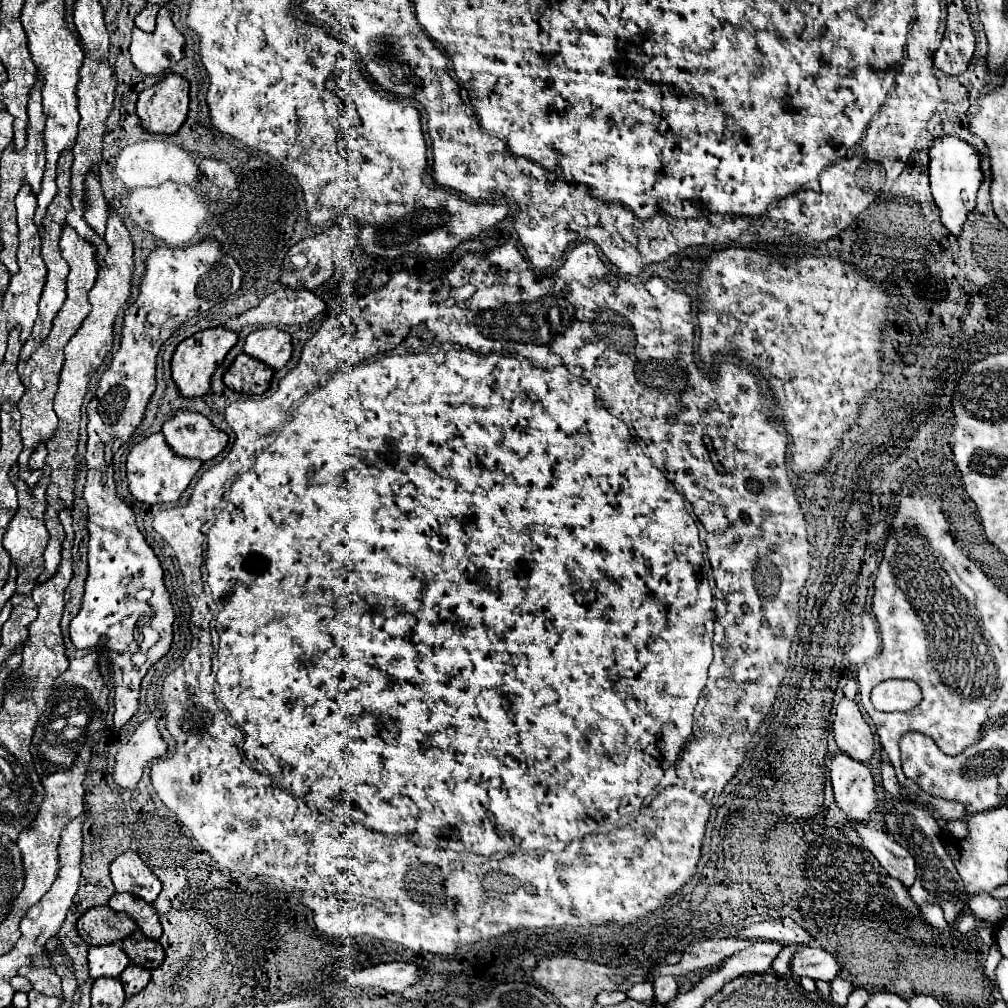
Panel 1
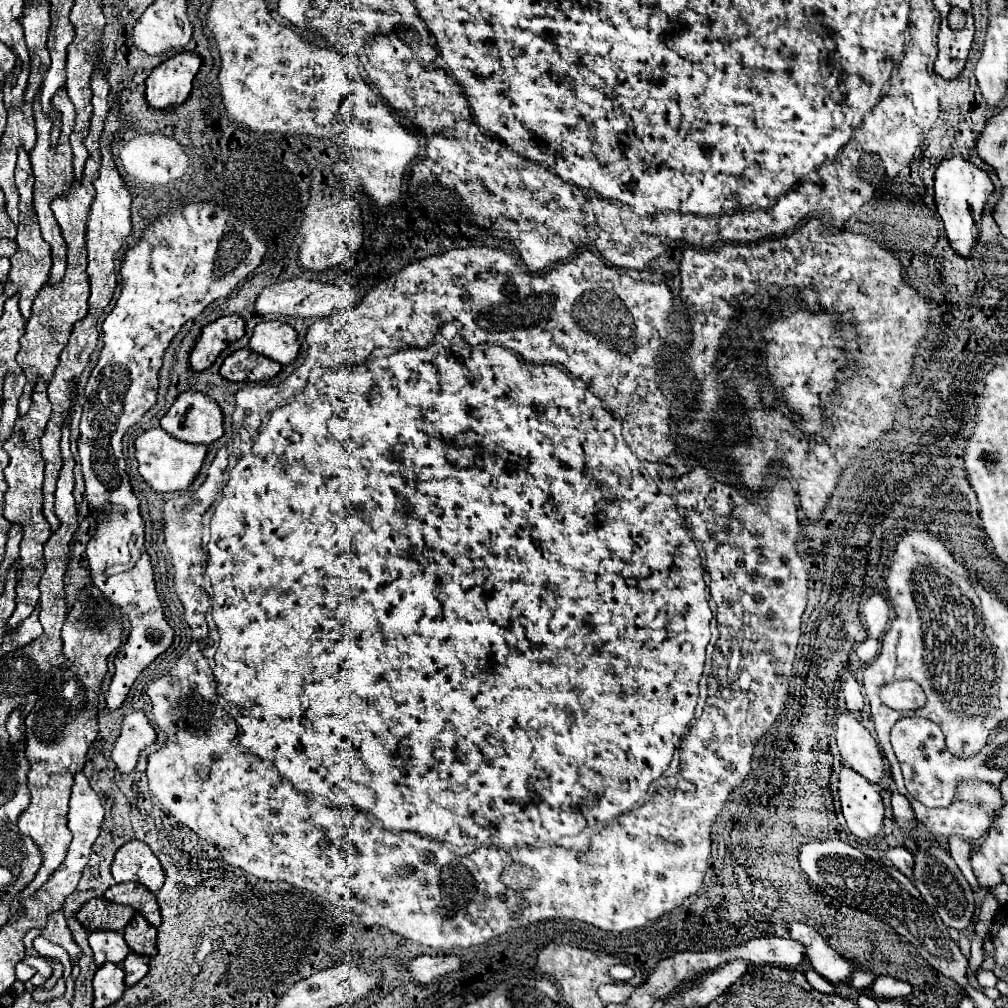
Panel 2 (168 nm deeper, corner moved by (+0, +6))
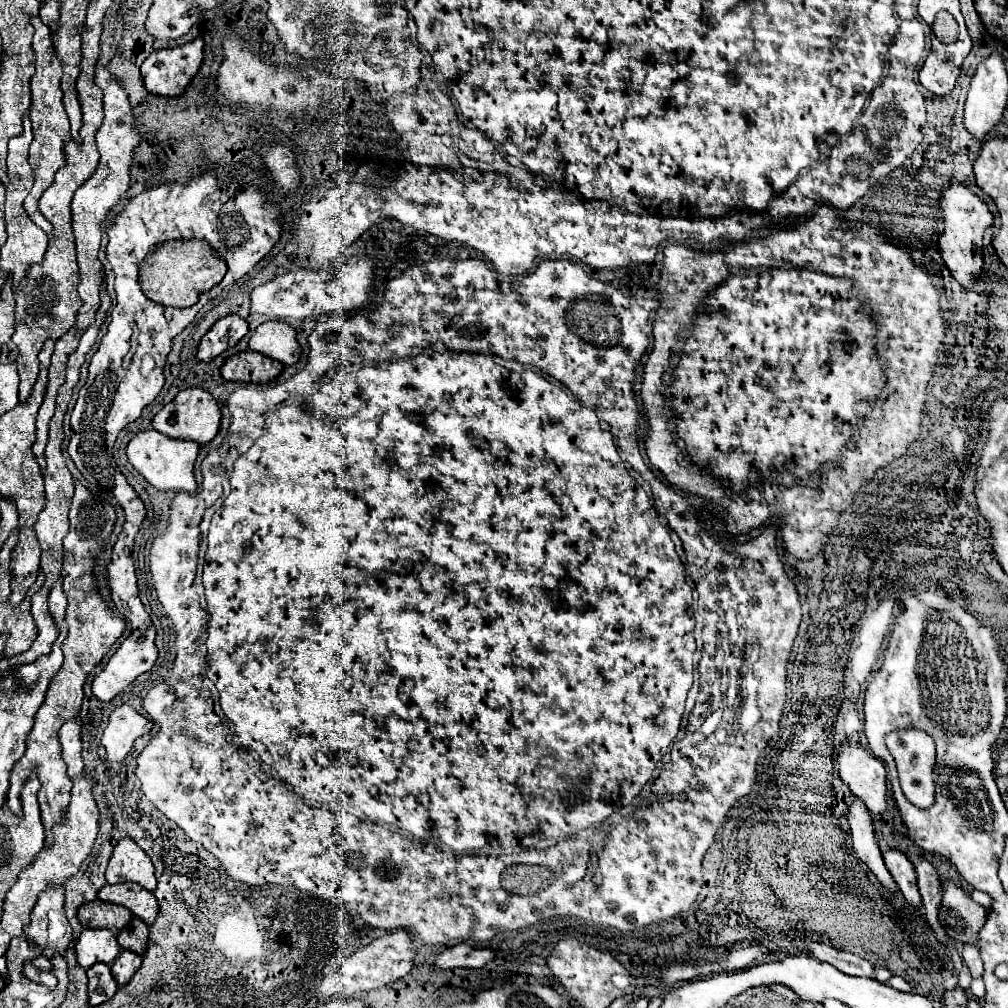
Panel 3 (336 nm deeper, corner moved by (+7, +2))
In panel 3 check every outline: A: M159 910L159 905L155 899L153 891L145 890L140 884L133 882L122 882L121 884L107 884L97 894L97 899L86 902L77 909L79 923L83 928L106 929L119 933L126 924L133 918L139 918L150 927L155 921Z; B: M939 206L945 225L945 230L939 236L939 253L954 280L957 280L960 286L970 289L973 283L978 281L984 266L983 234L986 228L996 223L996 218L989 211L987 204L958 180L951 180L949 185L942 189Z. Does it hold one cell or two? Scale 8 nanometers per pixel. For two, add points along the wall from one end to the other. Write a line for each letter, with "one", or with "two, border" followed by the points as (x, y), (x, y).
A: two, border (97, 899), (124, 905), (134, 916)
B: one

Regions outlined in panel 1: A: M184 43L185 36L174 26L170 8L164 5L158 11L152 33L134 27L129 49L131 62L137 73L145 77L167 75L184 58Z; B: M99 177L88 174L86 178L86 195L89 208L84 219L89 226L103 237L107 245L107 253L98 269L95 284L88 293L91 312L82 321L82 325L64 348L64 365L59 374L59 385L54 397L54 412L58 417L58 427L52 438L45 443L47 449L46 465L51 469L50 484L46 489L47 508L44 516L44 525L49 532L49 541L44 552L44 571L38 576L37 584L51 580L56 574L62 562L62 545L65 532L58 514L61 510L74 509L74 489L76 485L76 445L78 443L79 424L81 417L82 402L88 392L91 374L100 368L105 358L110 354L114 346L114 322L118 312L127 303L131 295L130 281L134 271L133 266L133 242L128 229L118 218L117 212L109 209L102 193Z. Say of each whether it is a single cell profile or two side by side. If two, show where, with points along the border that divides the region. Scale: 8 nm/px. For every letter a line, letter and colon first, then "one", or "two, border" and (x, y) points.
A: one
B: two, border (109, 209), (105, 223), (103, 236)

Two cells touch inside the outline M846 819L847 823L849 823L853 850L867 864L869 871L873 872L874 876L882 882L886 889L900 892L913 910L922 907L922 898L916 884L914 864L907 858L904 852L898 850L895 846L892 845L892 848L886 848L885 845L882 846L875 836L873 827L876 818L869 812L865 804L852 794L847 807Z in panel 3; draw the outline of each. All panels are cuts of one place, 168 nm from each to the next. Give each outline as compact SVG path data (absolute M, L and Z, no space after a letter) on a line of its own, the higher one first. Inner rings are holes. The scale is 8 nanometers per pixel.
M852 794L847 807L846 819L849 823L851 843L855 854L867 864L869 871L873 872L886 889L897 892L896 882L882 858L882 844L875 836L873 826L876 818L865 804Z
M892 845L892 848L881 846L884 864L891 873L893 880L908 904L916 910L922 907L922 898L916 884L916 872L914 864L907 858L904 852Z

